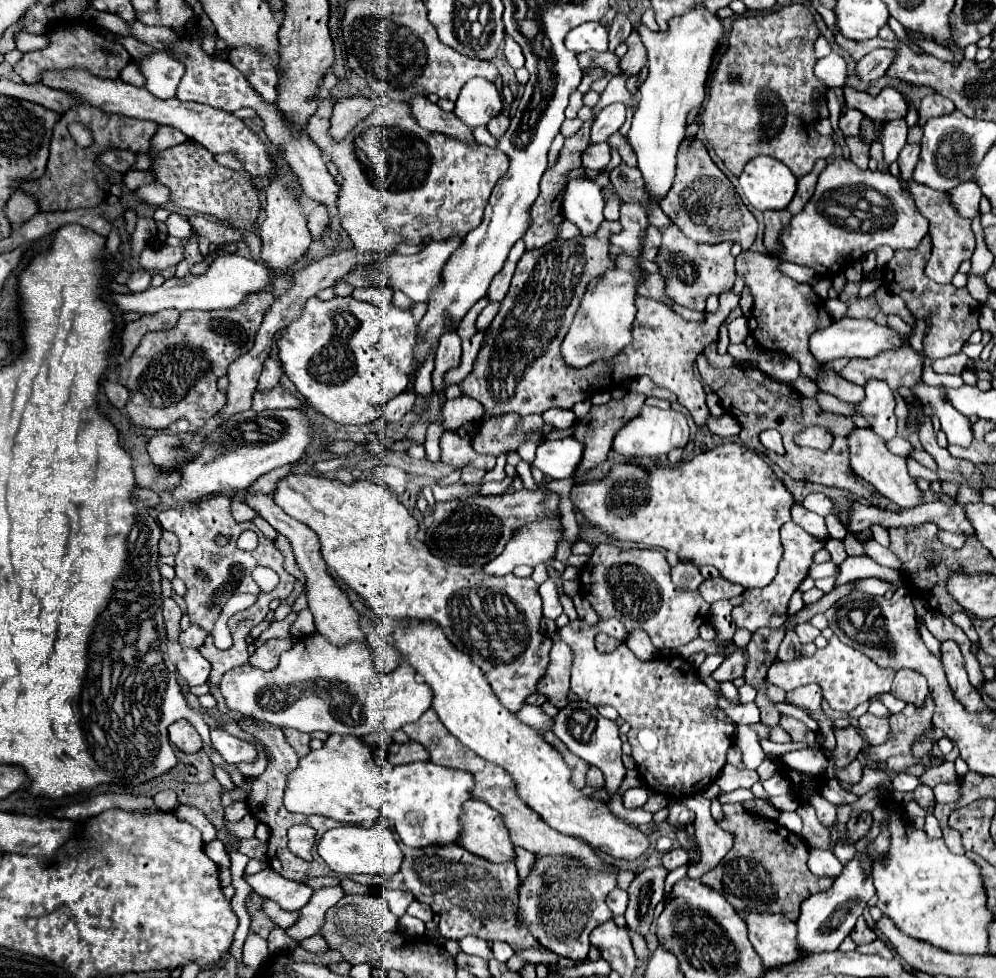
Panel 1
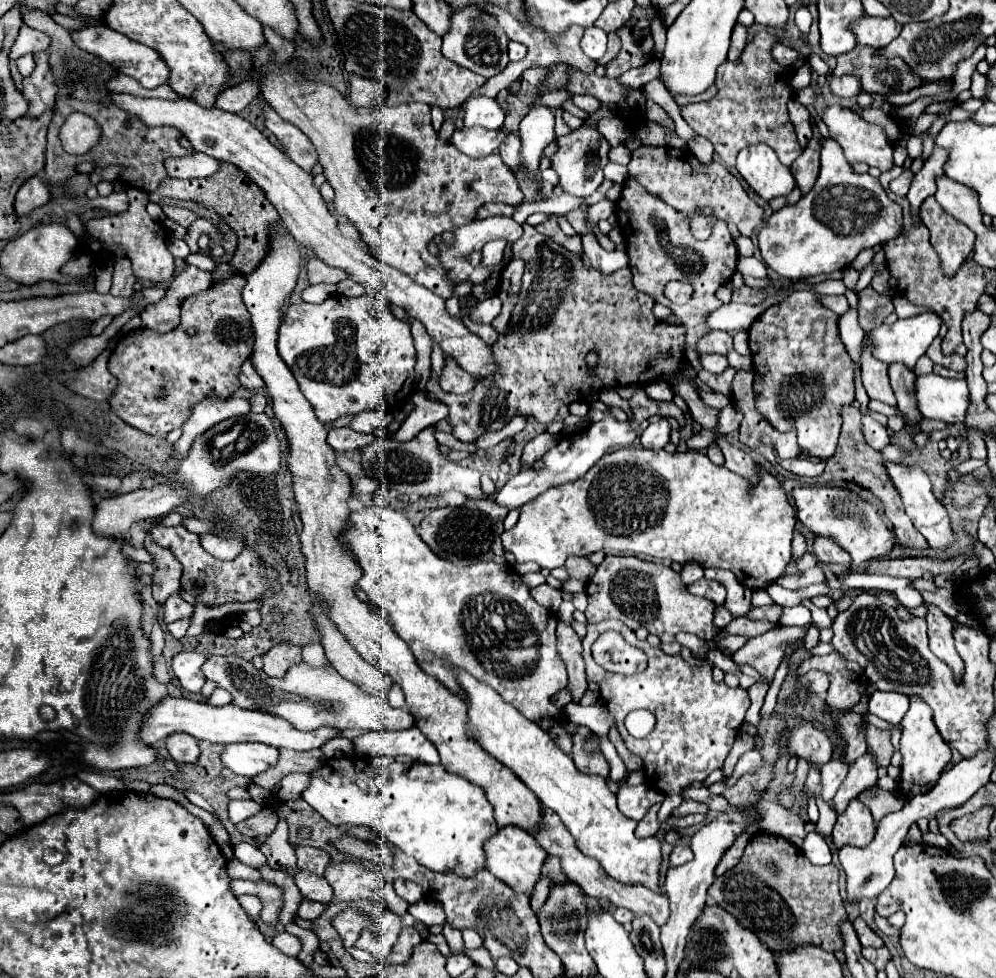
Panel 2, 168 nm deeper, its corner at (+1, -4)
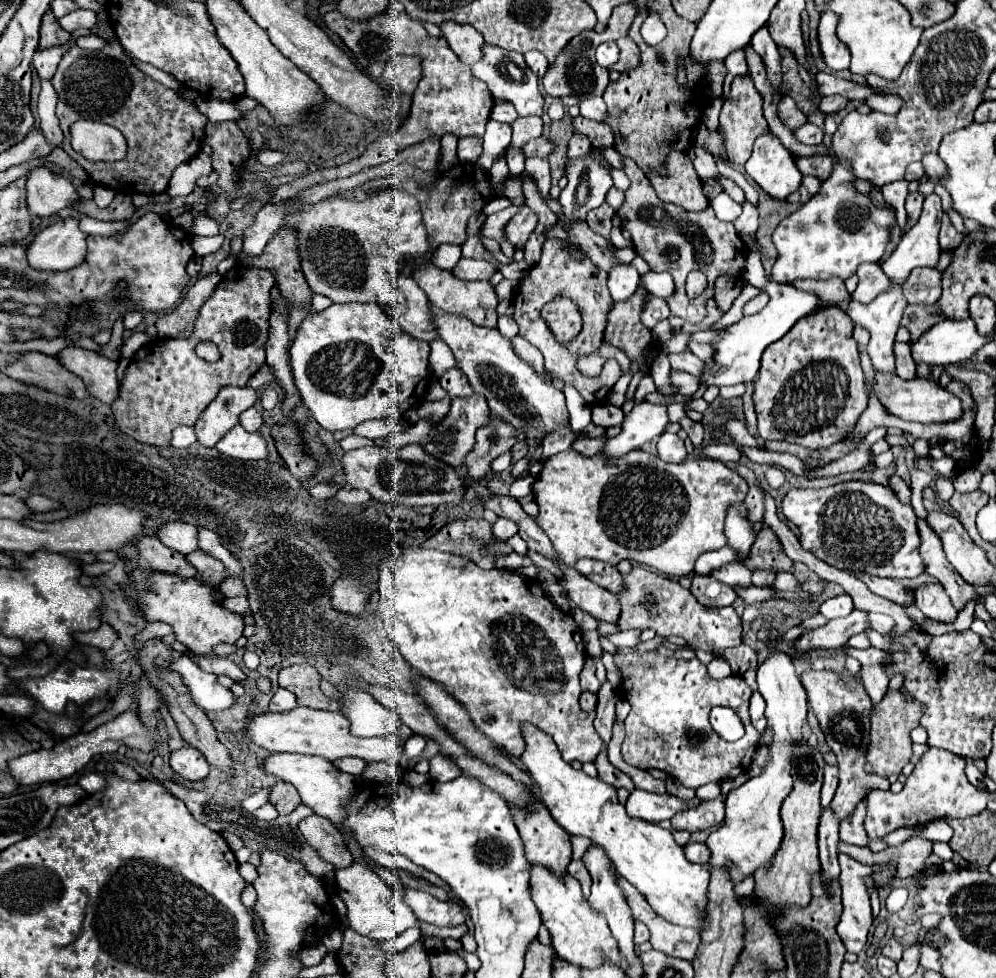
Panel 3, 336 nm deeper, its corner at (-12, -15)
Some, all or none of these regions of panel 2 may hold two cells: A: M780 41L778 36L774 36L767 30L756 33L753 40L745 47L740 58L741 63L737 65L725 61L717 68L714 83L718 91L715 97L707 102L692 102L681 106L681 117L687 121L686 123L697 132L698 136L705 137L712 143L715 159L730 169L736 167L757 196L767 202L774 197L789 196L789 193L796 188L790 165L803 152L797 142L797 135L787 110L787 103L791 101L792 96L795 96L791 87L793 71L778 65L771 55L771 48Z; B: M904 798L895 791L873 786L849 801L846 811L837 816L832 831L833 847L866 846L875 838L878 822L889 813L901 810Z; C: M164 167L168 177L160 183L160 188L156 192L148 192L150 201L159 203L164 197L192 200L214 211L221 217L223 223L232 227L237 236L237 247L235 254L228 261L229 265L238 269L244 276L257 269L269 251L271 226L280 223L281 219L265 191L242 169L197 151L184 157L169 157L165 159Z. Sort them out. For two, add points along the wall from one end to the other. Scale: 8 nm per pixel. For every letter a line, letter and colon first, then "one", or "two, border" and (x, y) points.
A: two, border (735, 166), (736, 155), (745, 146), (756, 142), (768, 144), (776, 156), (789, 166)
B: two, border (857, 798), (870, 810), (873, 822), (876, 825)
C: two, border (218, 161), (217, 170), (204, 177), (194, 177), (191, 179), (168, 177)

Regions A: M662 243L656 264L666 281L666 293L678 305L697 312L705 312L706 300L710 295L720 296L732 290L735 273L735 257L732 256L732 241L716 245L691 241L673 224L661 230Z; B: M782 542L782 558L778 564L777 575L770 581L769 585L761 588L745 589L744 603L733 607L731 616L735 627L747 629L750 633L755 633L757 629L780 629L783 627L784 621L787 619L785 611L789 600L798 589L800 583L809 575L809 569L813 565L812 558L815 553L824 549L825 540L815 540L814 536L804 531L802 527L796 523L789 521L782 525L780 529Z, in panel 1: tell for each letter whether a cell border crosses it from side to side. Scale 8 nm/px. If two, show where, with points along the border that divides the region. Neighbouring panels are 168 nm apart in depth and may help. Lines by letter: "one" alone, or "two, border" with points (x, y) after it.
A: one
B: one

